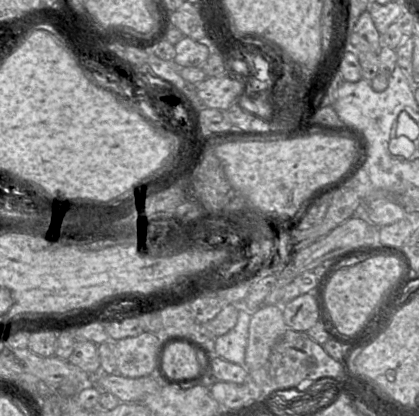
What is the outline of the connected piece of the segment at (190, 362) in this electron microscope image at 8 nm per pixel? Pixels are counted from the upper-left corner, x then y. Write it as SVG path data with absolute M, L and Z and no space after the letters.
M174 342L166 347L162 366L170 377L176 379L198 378L202 374L202 365L197 352L182 342Z

